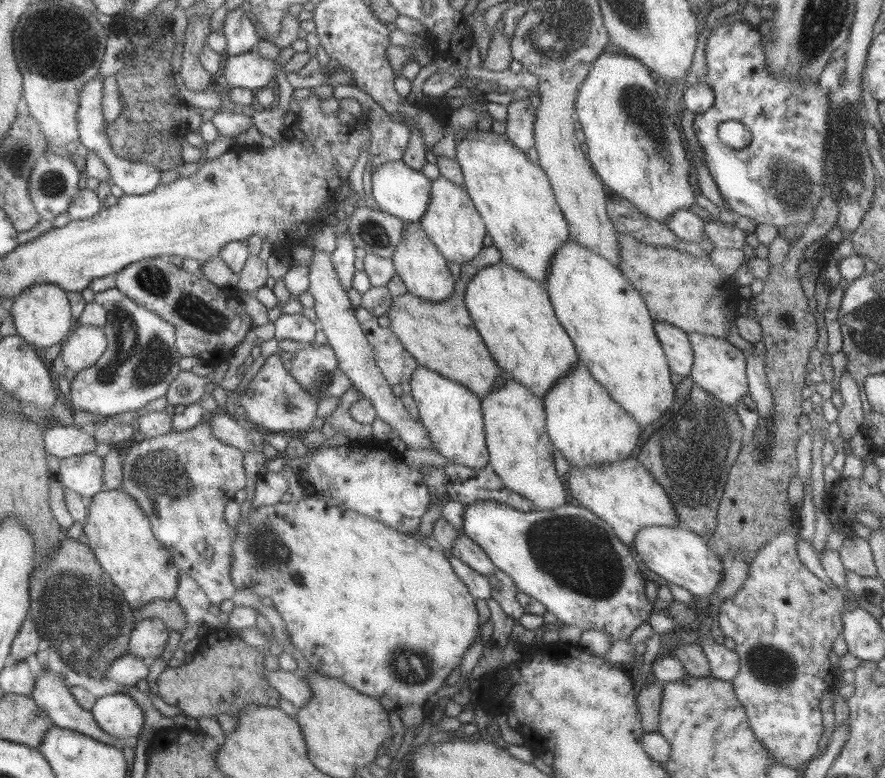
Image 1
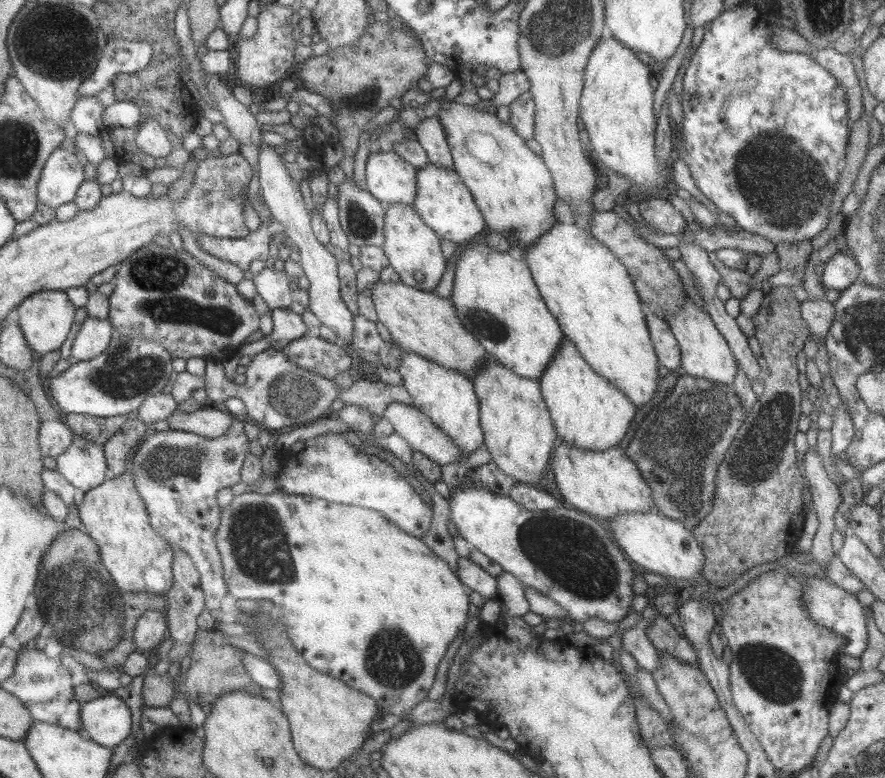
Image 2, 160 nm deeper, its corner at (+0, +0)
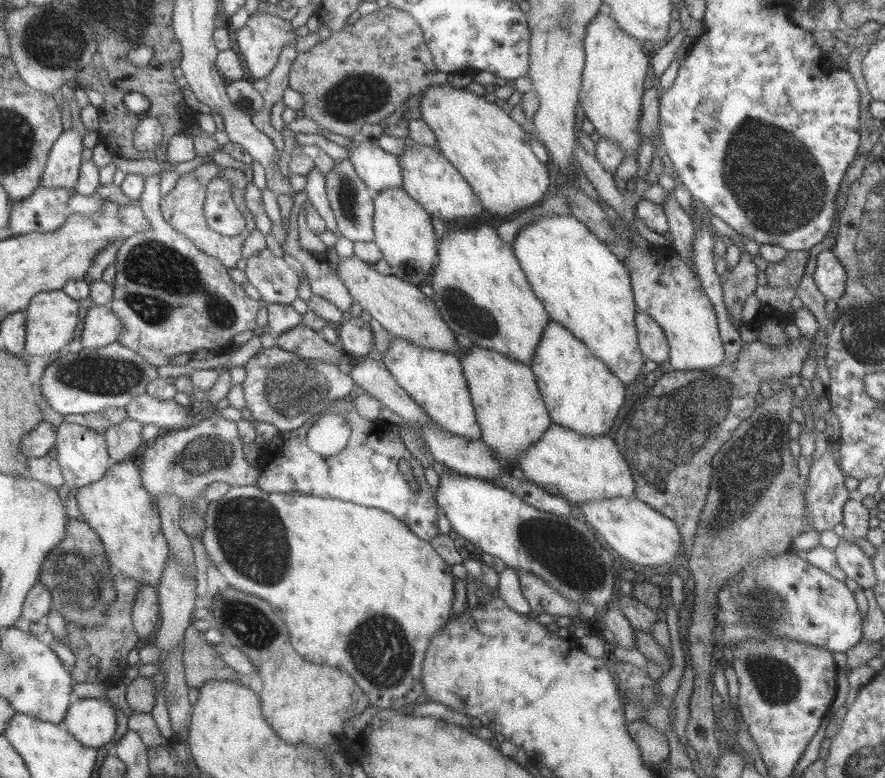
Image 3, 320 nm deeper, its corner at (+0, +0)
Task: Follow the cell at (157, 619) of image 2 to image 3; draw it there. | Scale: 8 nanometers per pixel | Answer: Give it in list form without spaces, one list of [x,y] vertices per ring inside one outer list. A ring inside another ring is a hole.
[[[127,459],[115,462],[100,481],[78,488],[75,499],[81,518],[102,537],[113,569],[142,584],[133,611],[134,625],[141,637],[149,638],[159,630],[162,620],[158,586],[171,550],[162,529],[160,508],[145,486],[142,468],[137,462]]]

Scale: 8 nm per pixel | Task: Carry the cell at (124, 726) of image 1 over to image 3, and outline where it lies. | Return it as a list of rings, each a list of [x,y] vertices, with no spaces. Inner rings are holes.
[[[106,699],[74,700],[65,715],[63,725],[85,746],[108,747],[117,732],[115,704]]]

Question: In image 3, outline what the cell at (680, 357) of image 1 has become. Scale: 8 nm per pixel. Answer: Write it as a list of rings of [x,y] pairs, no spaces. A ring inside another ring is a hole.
[[[643,312],[634,314],[637,348],[645,359],[660,364],[668,360],[668,342],[661,327]]]

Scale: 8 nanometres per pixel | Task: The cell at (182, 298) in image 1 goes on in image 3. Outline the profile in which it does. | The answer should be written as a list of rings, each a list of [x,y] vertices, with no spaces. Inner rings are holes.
[[[159,174],[145,176],[145,190],[140,198],[140,206],[152,227],[119,246],[112,306],[125,322],[125,330],[118,341],[127,348],[135,349],[135,352],[157,367],[169,364],[169,360],[177,354],[190,356],[203,348],[219,354],[232,350],[231,340],[237,334],[257,328],[257,316],[261,310],[261,304],[247,294],[244,285],[234,280],[227,265],[203,252],[195,242],[175,230],[171,223],[164,222],[161,199]]]

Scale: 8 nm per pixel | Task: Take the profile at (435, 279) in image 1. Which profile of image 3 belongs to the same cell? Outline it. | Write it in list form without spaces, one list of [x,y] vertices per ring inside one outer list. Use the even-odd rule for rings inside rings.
[[[402,187],[384,188],[373,198],[372,241],[390,266],[390,274],[409,284],[427,284],[436,263],[436,244],[428,212],[415,202]]]

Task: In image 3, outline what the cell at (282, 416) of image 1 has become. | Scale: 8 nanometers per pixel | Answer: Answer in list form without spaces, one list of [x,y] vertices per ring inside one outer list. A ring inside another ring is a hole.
[[[279,346],[262,348],[245,366],[247,377],[242,388],[245,402],[252,416],[263,423],[269,423],[281,431],[296,431],[309,418],[328,409],[328,404],[337,399],[347,398],[353,388],[352,378],[337,369],[337,364],[325,363],[319,359],[307,359],[299,353],[287,351]]]

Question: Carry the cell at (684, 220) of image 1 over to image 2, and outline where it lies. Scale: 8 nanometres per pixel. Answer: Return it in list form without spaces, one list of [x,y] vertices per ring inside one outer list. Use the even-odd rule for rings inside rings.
[[[647,198],[638,205],[638,211],[649,227],[663,234],[678,235],[687,225],[666,199]]]

